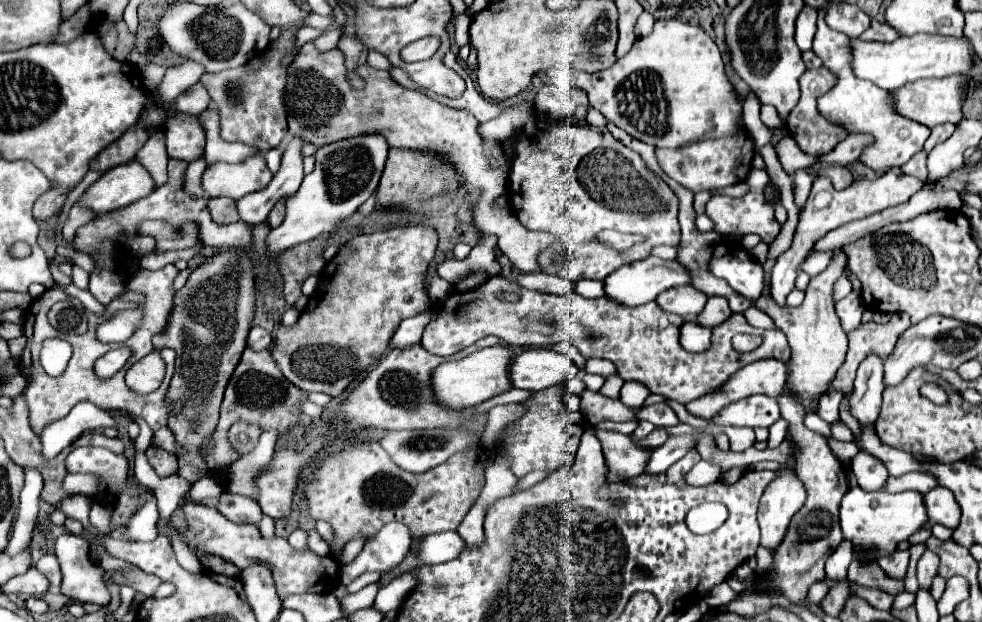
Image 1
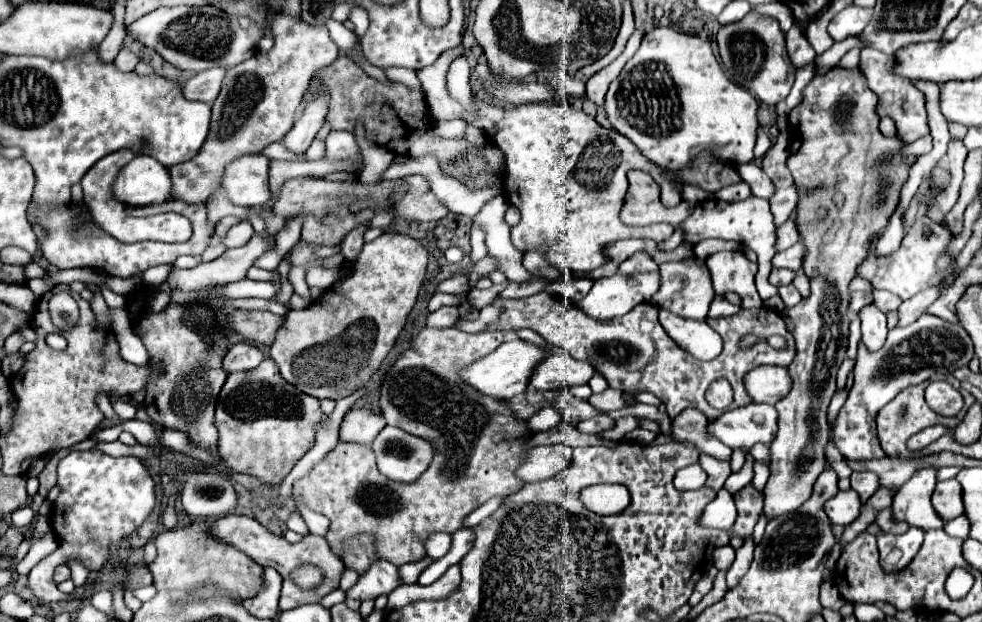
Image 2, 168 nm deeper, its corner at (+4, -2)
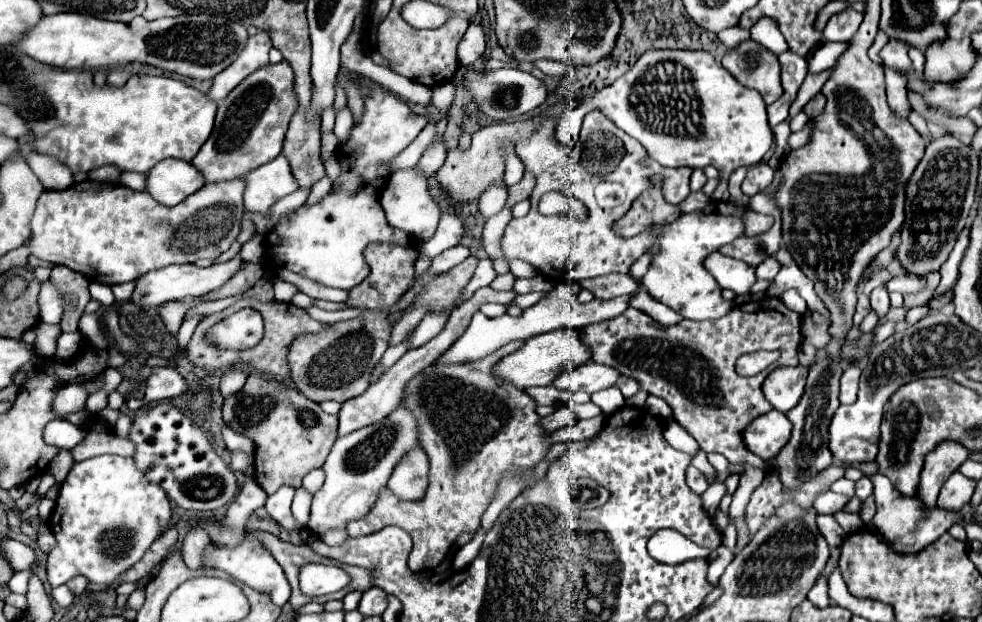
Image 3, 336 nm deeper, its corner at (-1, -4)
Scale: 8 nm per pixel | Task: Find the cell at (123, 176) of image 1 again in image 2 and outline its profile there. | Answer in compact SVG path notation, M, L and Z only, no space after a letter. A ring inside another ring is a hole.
M139 154L121 168L111 192L115 200L127 206L161 204L171 192L169 170L155 158Z

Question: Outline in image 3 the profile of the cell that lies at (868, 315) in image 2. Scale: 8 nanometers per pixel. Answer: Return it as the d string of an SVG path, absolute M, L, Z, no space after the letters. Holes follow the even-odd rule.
M886 286L874 288L874 292L870 294L870 304L872 304L872 308L876 310L878 316L884 316L884 314L888 312L890 300L888 300L888 290L886 290Z

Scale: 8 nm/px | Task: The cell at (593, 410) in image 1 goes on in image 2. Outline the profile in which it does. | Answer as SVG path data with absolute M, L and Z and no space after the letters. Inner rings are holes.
M561 390L555 406L559 406L559 410L561 410L561 414L563 414L563 420L565 420L569 426L577 426L577 422L587 420L587 418L595 418L595 416L601 414L601 412L599 412L597 408L593 408L589 402L571 396L569 390Z

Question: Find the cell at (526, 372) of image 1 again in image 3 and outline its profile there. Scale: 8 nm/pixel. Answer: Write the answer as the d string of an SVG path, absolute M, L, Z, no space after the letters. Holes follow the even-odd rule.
M588 362L588 364L582 364L578 368L572 368L564 374L560 374L554 380L554 386L562 388L562 390L568 390L568 392L584 390L584 392L592 394L592 392L614 386L618 378L620 378L620 372L616 368L596 364L596 362Z

